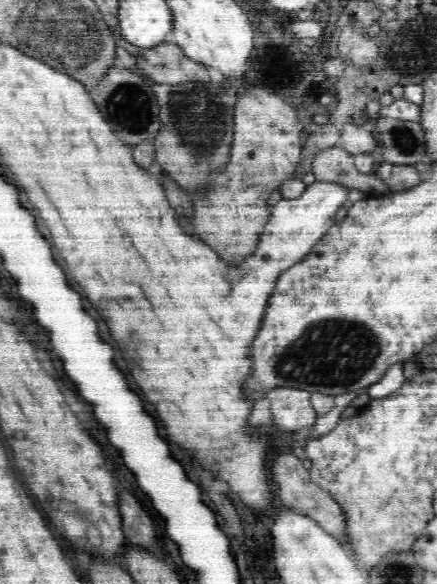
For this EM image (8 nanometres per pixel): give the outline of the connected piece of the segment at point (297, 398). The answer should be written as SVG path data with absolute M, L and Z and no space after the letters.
M275 386L266 396L277 429L289 432L311 429L319 418L311 404L311 394L305 390L297 390L292 386Z

